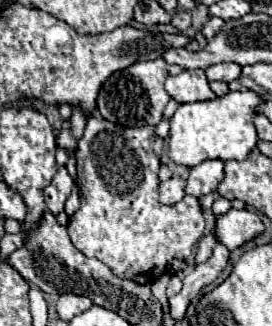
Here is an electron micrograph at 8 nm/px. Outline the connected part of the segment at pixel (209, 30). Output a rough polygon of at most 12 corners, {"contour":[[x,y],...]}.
{"contour":[[211,17],[202,26],[202,34],[212,38],[224,26],[222,18]]}

